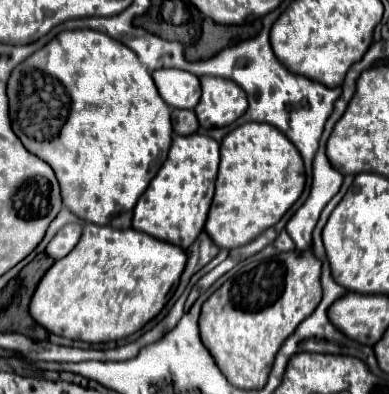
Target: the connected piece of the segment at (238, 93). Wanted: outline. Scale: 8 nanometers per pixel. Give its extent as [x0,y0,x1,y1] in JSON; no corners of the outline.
[196,77,248,127]

